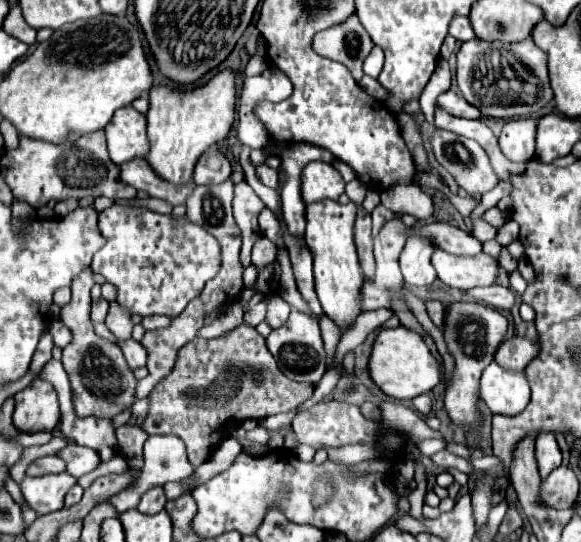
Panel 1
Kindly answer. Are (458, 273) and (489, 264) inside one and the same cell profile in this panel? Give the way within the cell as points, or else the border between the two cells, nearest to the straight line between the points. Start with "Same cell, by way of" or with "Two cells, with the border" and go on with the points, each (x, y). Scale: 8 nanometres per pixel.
Same cell, by way of (474, 268)

